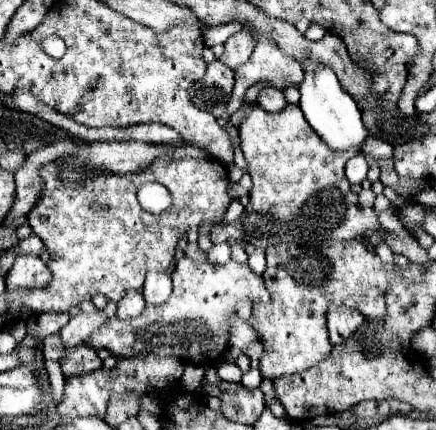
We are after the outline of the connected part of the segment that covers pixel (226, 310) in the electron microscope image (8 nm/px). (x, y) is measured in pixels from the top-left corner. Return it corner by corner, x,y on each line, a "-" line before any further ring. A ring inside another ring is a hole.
184,256
176,262
172,284
174,290
168,302
160,306
148,306
148,312
144,310
138,318
132,318
132,322
108,318
98,330
92,332
86,344
94,346
96,350
108,348
116,358
130,358
154,352
176,356
186,364
206,368
224,358
228,350
230,322
236,316
236,304
242,300
250,300
254,304
270,300
264,278
254,274
248,264
240,264
234,260
222,266
210,262
194,262

